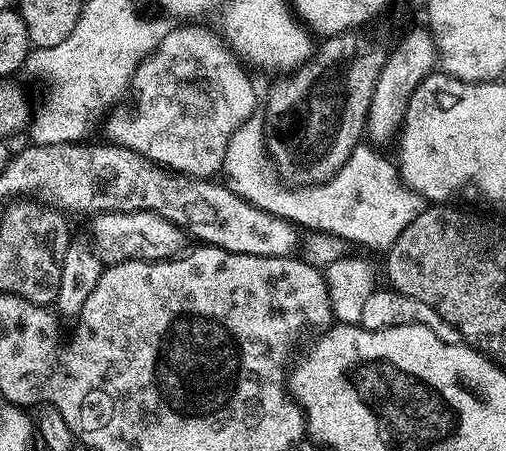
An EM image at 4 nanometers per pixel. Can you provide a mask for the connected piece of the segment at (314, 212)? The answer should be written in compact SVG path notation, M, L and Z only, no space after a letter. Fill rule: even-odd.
M254 116L235 128L227 140L227 152L223 156L220 173L225 174L223 182L231 192L263 212L285 218L301 228L306 226L309 232L335 234L353 246L385 252L395 244L395 240L399 240L399 236L403 236L403 228L407 228L407 224L425 210L427 202L403 181L398 163L384 158L377 150L380 149L359 144L343 168L339 168L339 172L335 172L328 182L286 188L274 173L272 176L267 170L263 122L260 117Z

